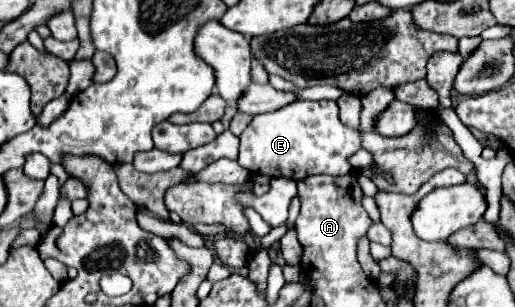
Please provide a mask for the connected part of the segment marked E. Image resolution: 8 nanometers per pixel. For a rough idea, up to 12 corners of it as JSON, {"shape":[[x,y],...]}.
{"shape":[[337,101],[253,115],[239,165],[293,181],[349,173],[361,131]]}

